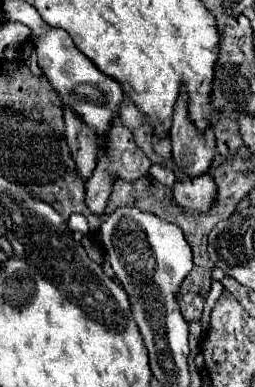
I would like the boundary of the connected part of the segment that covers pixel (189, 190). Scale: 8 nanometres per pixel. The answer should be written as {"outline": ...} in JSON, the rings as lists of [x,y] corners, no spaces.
{"outline":[[[203,174],[197,178],[185,176],[183,180],[175,180],[173,184],[175,202],[197,212],[207,212],[209,202],[215,198],[215,182],[211,176]]]}

